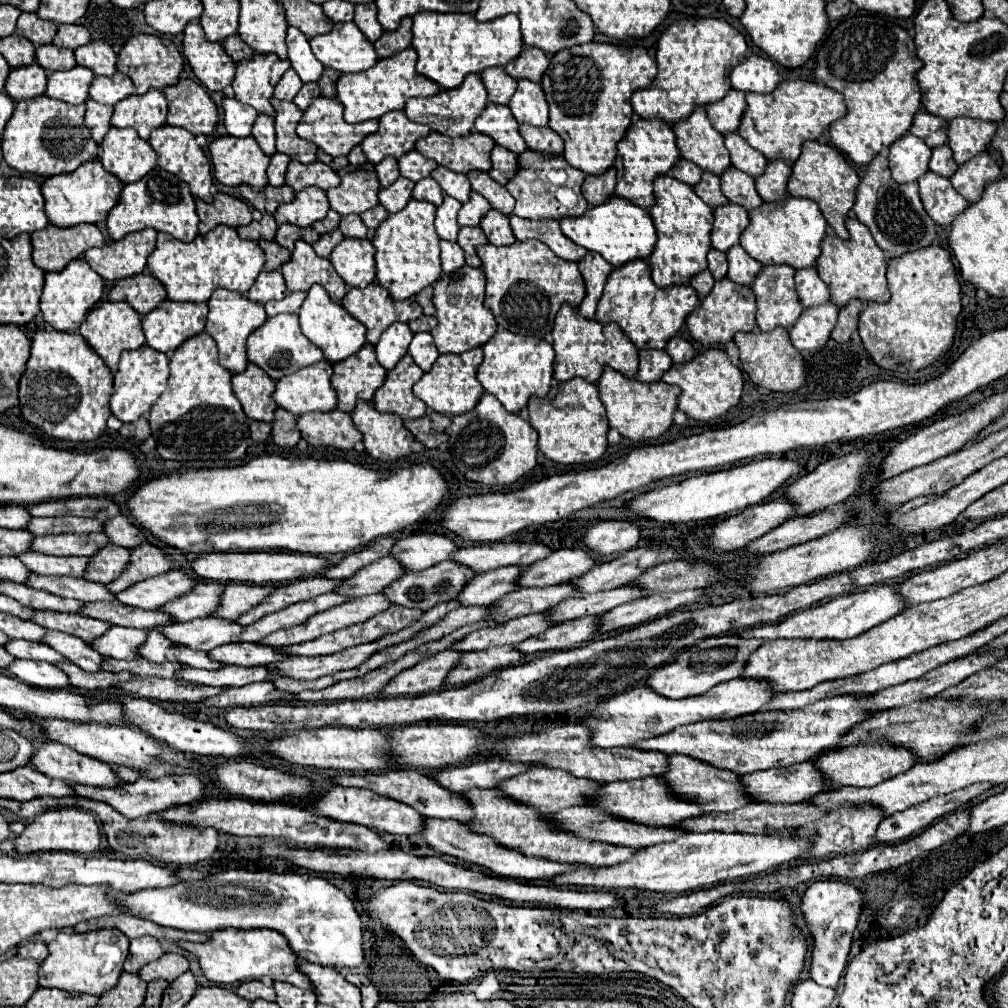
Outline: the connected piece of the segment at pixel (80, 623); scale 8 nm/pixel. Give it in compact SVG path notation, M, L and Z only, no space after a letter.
M35 612L33 622L43 624L43 628L47 630L59 630L59 632L79 636L85 642L103 636L103 632L111 628L111 624L103 620L95 620L83 614L61 614L61 612Z

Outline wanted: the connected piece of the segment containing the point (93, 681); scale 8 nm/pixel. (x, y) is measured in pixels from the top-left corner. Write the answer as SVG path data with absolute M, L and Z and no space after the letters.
M65 662L65 664L57 664L67 676L71 686L87 690L87 692L105 692L105 690L113 690L115 682L119 680L129 680L129 678L137 678L137 676L129 676L129 674L113 674L113 672L83 672L79 670L75 664Z

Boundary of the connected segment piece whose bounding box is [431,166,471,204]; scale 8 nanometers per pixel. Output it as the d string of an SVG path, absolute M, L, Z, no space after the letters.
M437 166L435 172L431 172L431 178L435 178L439 182L439 186L443 188L445 194L455 196L461 204L467 202L469 192L471 192L471 184L465 174L455 174L443 166Z

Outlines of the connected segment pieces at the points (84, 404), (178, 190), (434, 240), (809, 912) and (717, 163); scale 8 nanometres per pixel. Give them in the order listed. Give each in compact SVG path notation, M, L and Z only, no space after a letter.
M39 328L31 340L31 356L19 380L19 408L25 420L47 436L87 442L101 436L113 390L113 374L79 332Z
M155 166L141 180L133 184L125 184L119 202L111 208L107 216L107 234L113 240L121 240L131 232L153 228L153 230L169 232L177 240L191 242L197 236L197 224L199 224L199 216L197 216L195 200L189 192L189 184L179 180L175 174L169 174L163 168Z
M409 200L409 204L395 214L389 214L387 220L375 230L375 262L377 262L377 280L395 300L405 300L425 286L433 284L441 276L439 262L439 236L433 226L435 206L429 202Z
M819 880L807 888L801 906L803 906L807 926L815 938L815 948L811 956L811 978L821 986L837 988L849 964L847 956L851 950L853 932L859 924L859 916L863 910L863 892L849 882Z
M703 108L687 116L687 120L673 124L673 132L677 136L681 156L695 162L699 168L721 174L727 166L731 166L723 134L711 126Z

